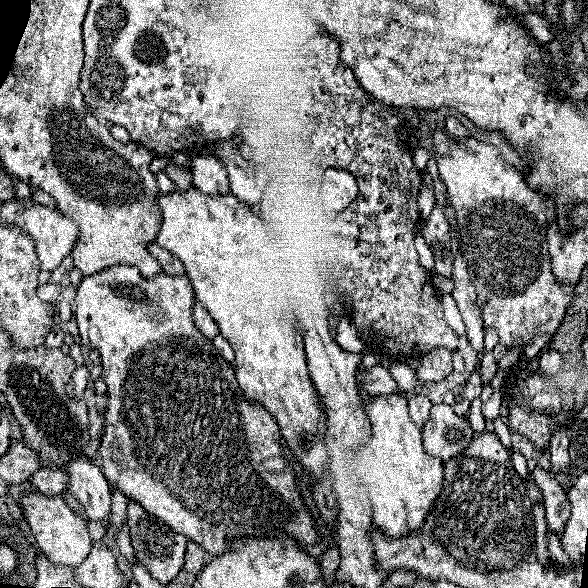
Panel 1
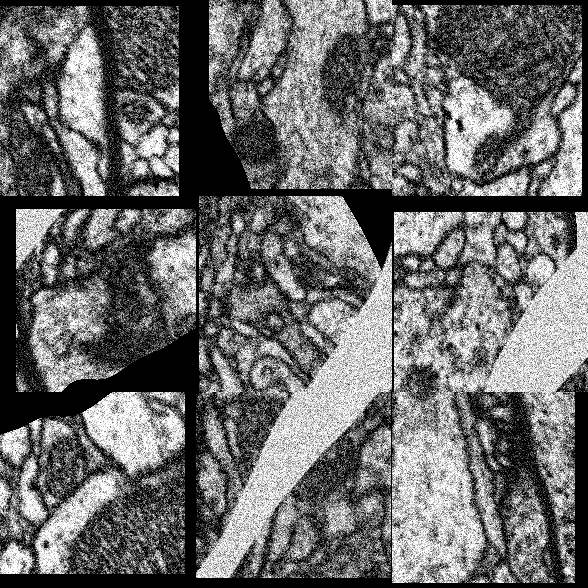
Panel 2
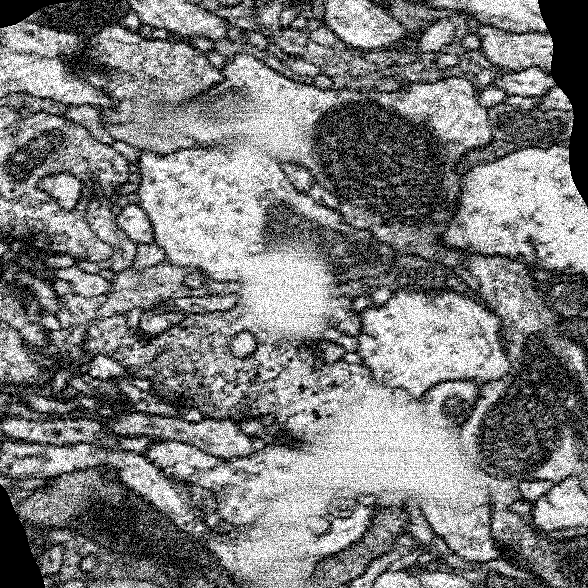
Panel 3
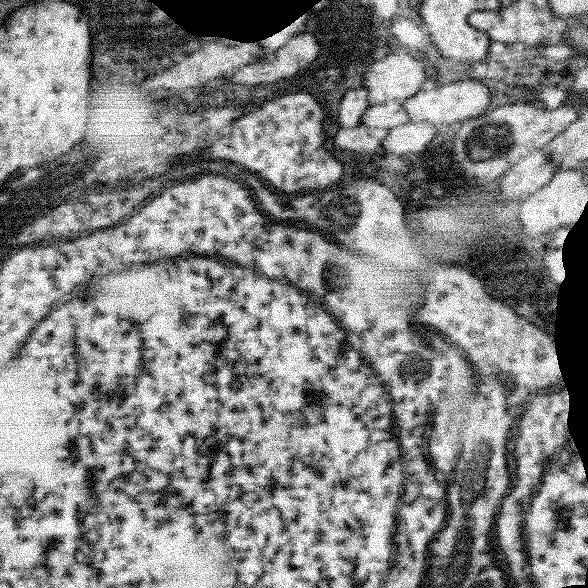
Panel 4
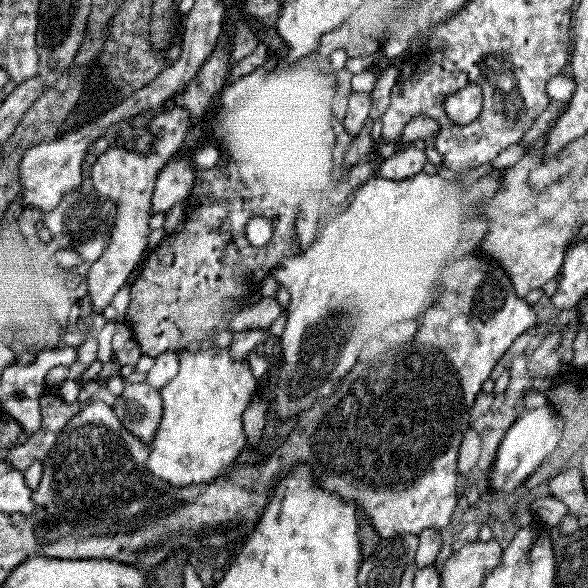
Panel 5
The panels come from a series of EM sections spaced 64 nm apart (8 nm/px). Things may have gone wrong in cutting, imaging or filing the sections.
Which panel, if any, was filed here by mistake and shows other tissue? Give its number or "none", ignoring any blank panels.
4

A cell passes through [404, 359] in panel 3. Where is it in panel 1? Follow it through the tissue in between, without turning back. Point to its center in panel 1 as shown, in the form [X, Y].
[402, 482]

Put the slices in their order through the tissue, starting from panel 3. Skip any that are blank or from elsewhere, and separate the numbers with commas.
3, 5, 2, 1

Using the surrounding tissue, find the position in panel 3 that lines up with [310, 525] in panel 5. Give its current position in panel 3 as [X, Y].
[510, 211]

